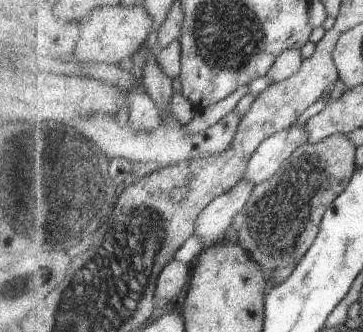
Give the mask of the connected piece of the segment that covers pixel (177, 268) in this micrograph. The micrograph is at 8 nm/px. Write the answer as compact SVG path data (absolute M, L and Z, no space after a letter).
M176 259L172 260L159 275L157 300L170 306L182 291L187 290L188 281L190 281L190 267Z

